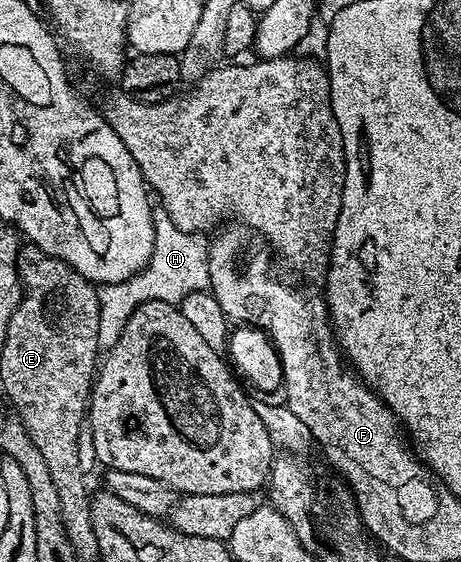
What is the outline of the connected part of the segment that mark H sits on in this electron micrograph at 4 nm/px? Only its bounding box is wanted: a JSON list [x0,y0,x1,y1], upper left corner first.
[97,208,210,351]

